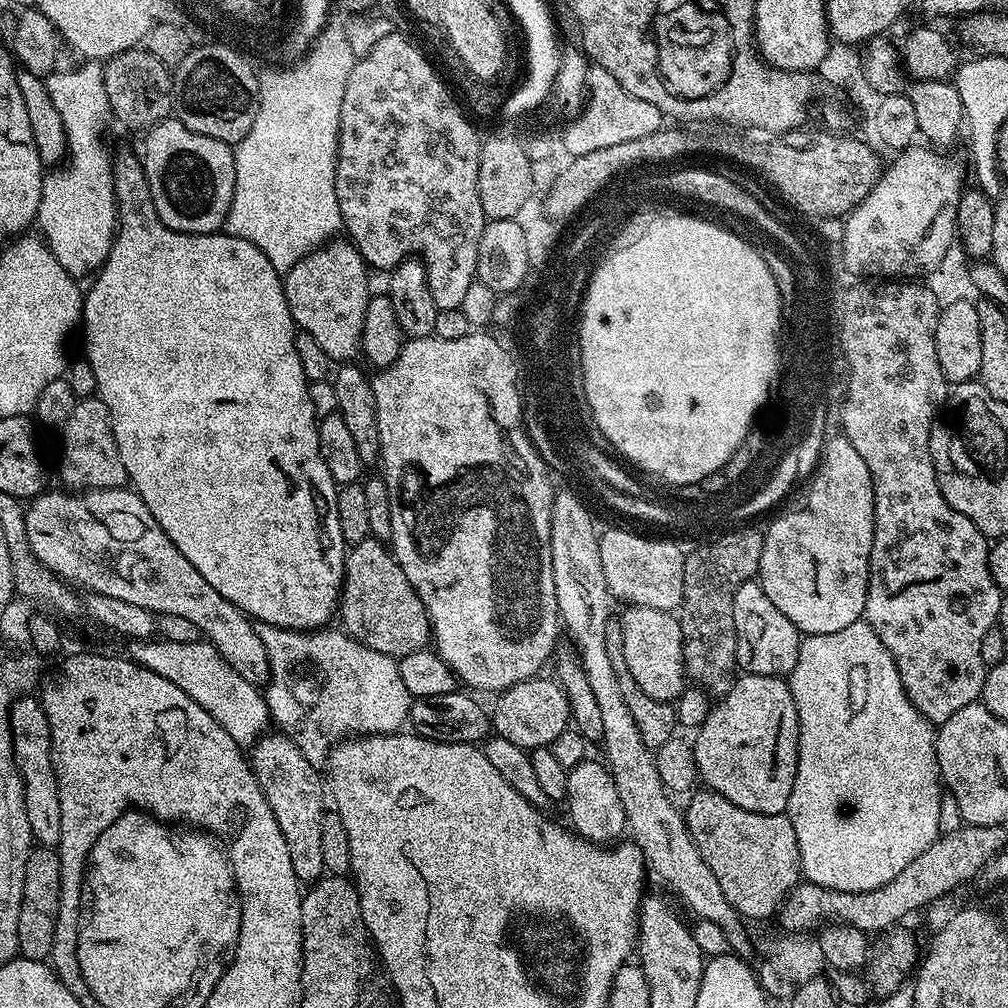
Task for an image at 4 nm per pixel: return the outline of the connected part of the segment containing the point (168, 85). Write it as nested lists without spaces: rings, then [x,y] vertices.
[[[135,48],[109,57],[104,64],[103,82],[109,111],[130,130],[147,132],[162,120],[167,120],[173,113],[172,72],[158,58],[150,55],[145,48]]]

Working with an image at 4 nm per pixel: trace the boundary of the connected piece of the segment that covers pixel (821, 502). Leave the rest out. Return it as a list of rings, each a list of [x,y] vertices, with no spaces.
[[[842,434],[828,436],[825,439],[825,450],[819,456],[819,464],[811,476],[812,485],[808,488],[808,497],[804,500],[804,508],[798,509],[797,512],[788,512],[785,516],[778,517],[772,525],[770,523],[767,525],[758,573],[758,583],[762,586],[762,590],[766,590],[770,602],[774,602],[774,606],[778,606],[778,610],[782,610],[782,614],[786,614],[786,618],[790,618],[790,622],[794,622],[794,626],[804,636],[834,634],[834,630],[843,630],[845,626],[850,626],[850,622],[863,617],[866,606],[866,590],[868,589],[868,571],[870,570],[870,550],[874,542],[874,490],[872,489],[870,470],[866,470],[866,462],[862,458],[862,454],[858,454],[858,450],[854,450],[851,442]]]

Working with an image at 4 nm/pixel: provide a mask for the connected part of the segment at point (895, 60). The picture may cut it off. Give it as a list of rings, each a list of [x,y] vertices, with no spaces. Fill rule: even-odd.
[[[877,38],[867,41],[862,52],[863,79],[874,91],[880,91],[882,95],[895,96],[903,93],[914,102],[914,110],[918,114],[918,126],[920,136],[929,145],[936,148],[947,148],[962,132],[962,125],[965,123],[965,114],[958,90],[948,80],[913,80],[907,81],[904,88],[906,73],[902,67],[902,56],[888,38]],[[868,48],[868,49],[867,49]],[[865,50],[865,51],[864,51]]]

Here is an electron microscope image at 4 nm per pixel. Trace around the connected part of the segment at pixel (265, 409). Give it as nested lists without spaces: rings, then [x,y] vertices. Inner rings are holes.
[[[116,152],[112,160],[112,176],[113,192],[116,195],[116,210],[119,213],[118,227],[115,230],[115,244],[112,245],[103,267],[95,273],[92,281],[96,281],[93,282],[92,289],[89,292],[87,289],[86,295],[82,300],[82,328],[84,324],[83,355],[90,362],[90,366],[94,366],[98,399],[103,402],[108,411],[108,425],[112,428],[112,437],[118,446],[118,454],[122,458],[122,466],[126,466],[127,483],[133,492],[137,492],[140,495],[142,502],[146,502],[146,510],[150,510],[150,514],[154,514],[154,522],[158,522],[158,526],[162,526],[166,538],[170,538],[170,542],[174,542],[174,546],[178,546],[178,550],[182,550],[182,558],[186,558],[186,562],[190,562],[190,566],[194,566],[194,570],[198,570],[198,574],[202,574],[202,578],[206,578],[206,582],[210,582],[210,586],[214,586],[214,590],[218,590],[218,594],[222,594],[222,598],[226,598],[226,602],[234,605],[239,612],[243,612],[245,616],[253,621],[261,624],[272,624],[275,628],[319,630],[325,627],[329,623],[328,619],[331,616],[333,619],[338,612],[340,585],[344,583],[346,545],[342,538],[342,526],[338,526],[338,506],[336,505],[338,486],[332,481],[330,470],[326,470],[326,462],[322,462],[322,454],[318,446],[318,417],[314,406],[310,402],[310,390],[308,389],[310,382],[306,378],[306,374],[302,374],[302,362],[298,362],[298,350],[296,349],[298,329],[296,323],[292,321],[292,315],[288,309],[281,273],[276,272],[274,266],[270,266],[270,258],[266,258],[266,254],[262,254],[262,250],[258,250],[258,246],[254,246],[237,236],[229,236],[223,231],[190,234],[189,232],[179,232],[178,230],[167,228],[162,222],[162,218],[158,218],[158,214],[154,210],[154,198],[150,194],[150,186],[144,173],[144,165],[137,153],[135,156],[132,152],[120,152],[118,154]]]

